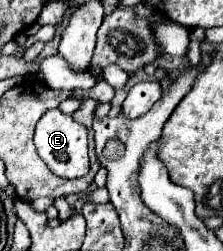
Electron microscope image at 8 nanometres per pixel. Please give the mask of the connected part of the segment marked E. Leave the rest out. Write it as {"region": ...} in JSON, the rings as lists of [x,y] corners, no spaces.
{"region":[[[59,109],[47,111],[35,129],[35,147],[39,157],[47,163],[47,167],[67,179],[83,177],[89,171],[89,155],[87,155],[87,129],[81,123],[75,123],[71,115],[61,113]]]}

